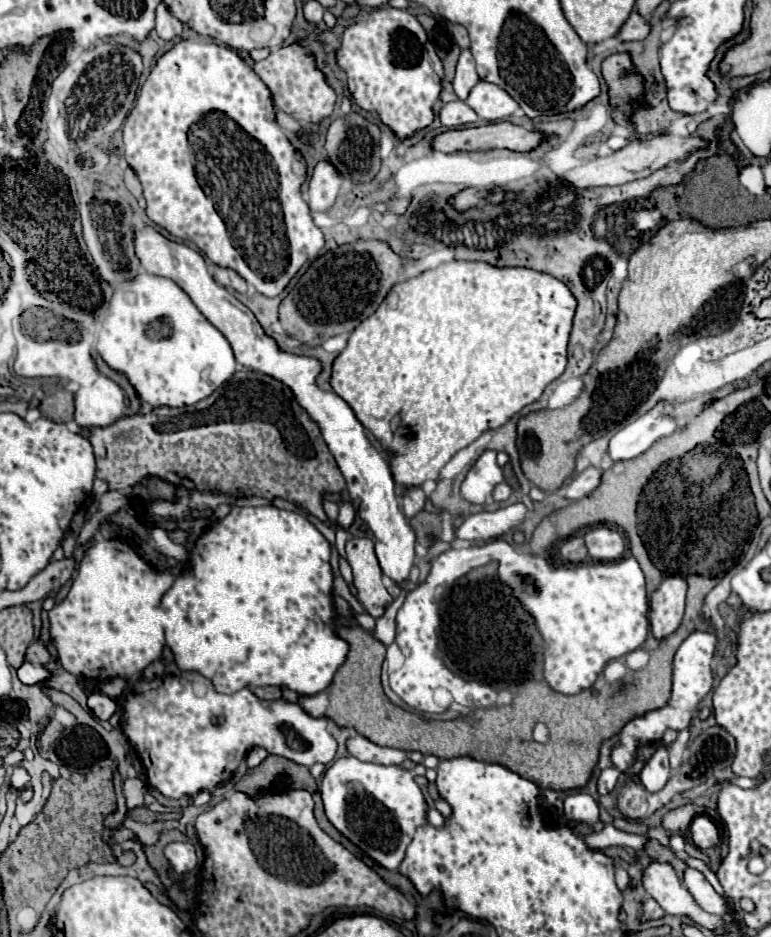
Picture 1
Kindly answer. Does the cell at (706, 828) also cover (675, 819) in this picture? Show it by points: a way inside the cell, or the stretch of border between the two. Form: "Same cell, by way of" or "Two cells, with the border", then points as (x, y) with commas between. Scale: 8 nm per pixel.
Two cells, with the border (688, 834), (689, 827), (691, 826), (691, 823), (696, 819), (696, 816), (707, 813)

